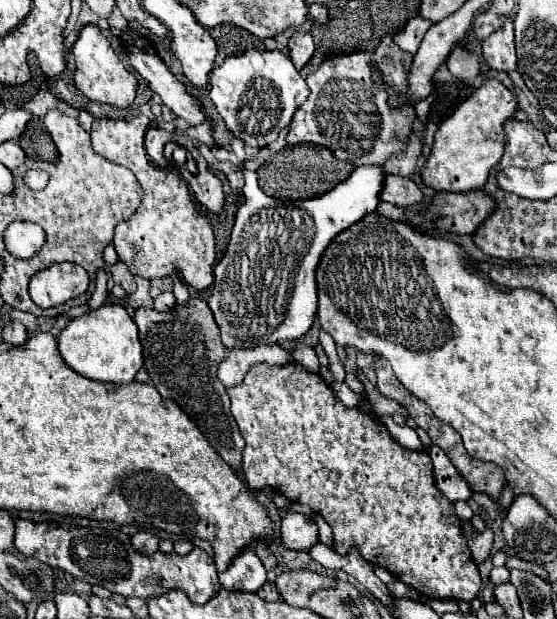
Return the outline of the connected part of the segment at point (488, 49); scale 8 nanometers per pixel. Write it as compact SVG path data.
M506 19L500 29L496 29L482 43L484 59L490 67L498 71L516 69L516 51L514 51L514 25L512 19Z

